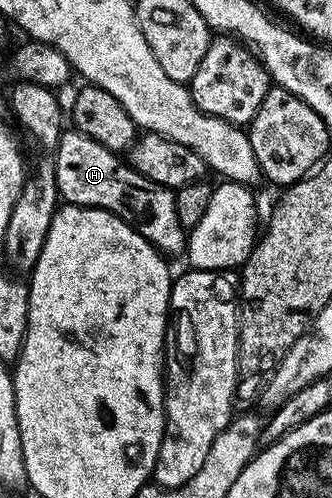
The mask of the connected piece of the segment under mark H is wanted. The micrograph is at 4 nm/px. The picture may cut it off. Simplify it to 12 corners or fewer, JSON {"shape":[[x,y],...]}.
{"shape":[[74,128],[53,151],[72,206],[107,210],[164,256],[188,231],[175,190]]}

